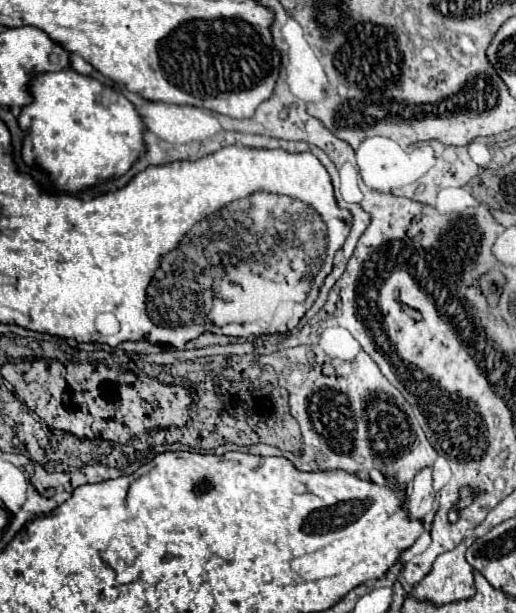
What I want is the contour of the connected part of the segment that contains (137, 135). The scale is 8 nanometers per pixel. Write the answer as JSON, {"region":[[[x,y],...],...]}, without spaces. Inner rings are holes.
{"region":[[[64,69],[34,77],[30,93],[34,93],[34,101],[26,105],[18,115],[18,123],[24,131],[22,157],[26,163],[38,161],[48,171],[50,179],[56,183],[58,189],[76,193],[86,187],[104,185],[108,181],[114,181],[114,177],[122,177],[144,155],[146,125],[136,107],[118,89],[100,83],[90,75],[76,73],[74,69]]]}

